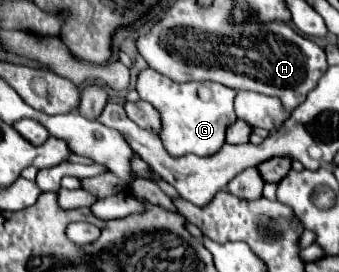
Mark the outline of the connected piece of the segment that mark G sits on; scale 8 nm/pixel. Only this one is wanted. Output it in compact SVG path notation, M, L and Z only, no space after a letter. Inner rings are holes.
M144 69L138 73L136 91L140 99L152 103L162 115L162 143L170 155L214 155L226 143L226 129L236 121L234 97L236 91L220 83L176 83L166 75Z

